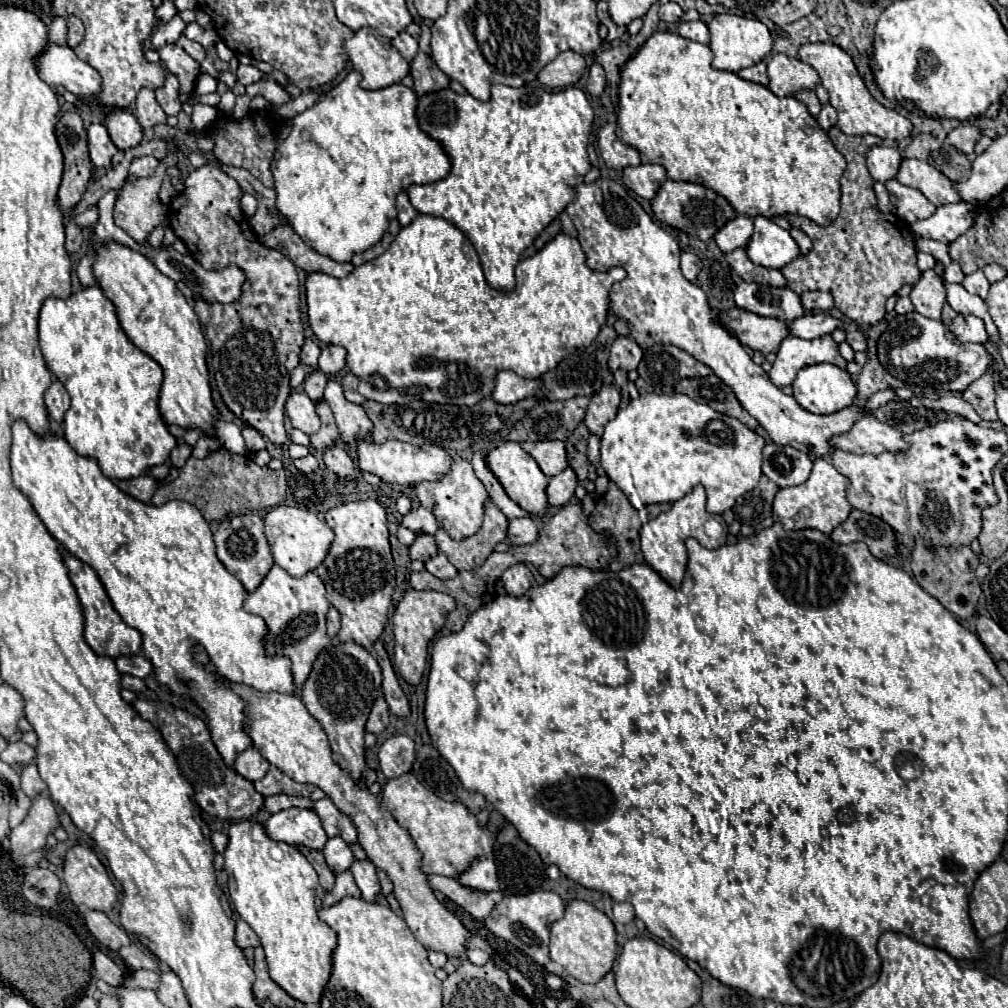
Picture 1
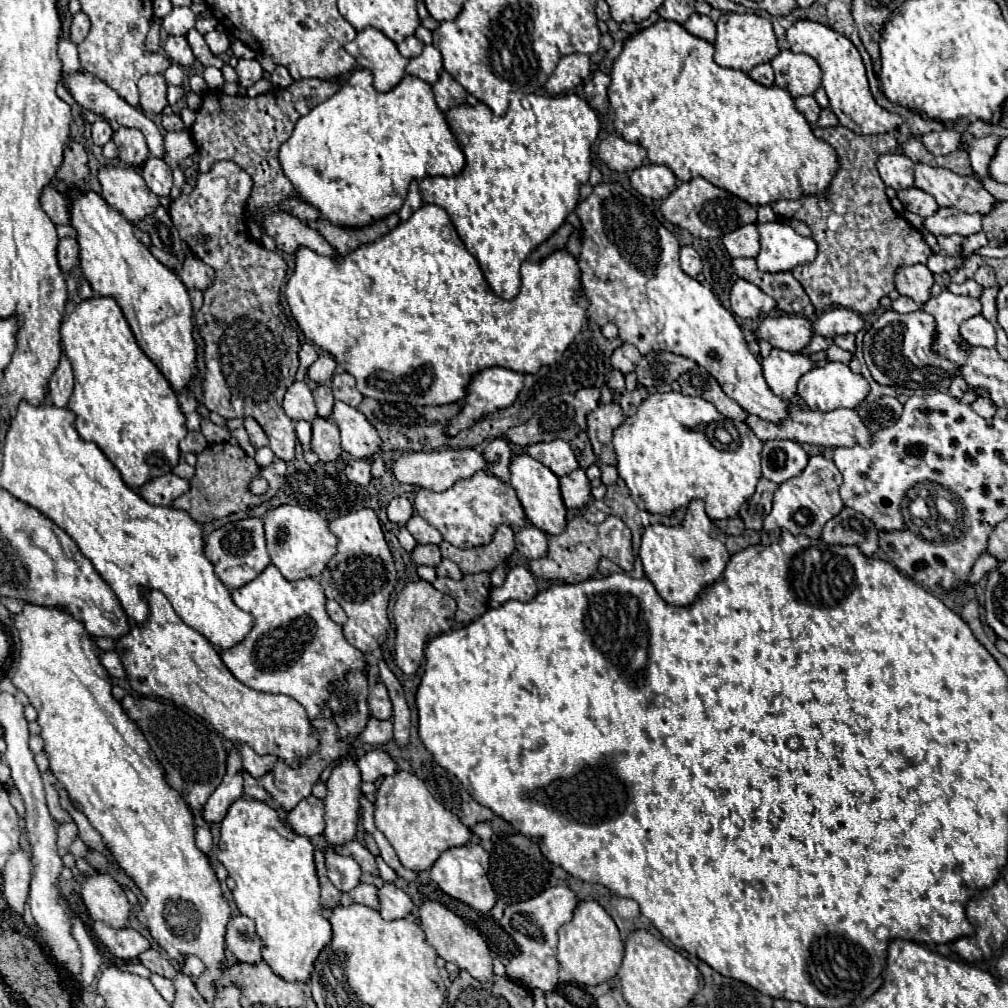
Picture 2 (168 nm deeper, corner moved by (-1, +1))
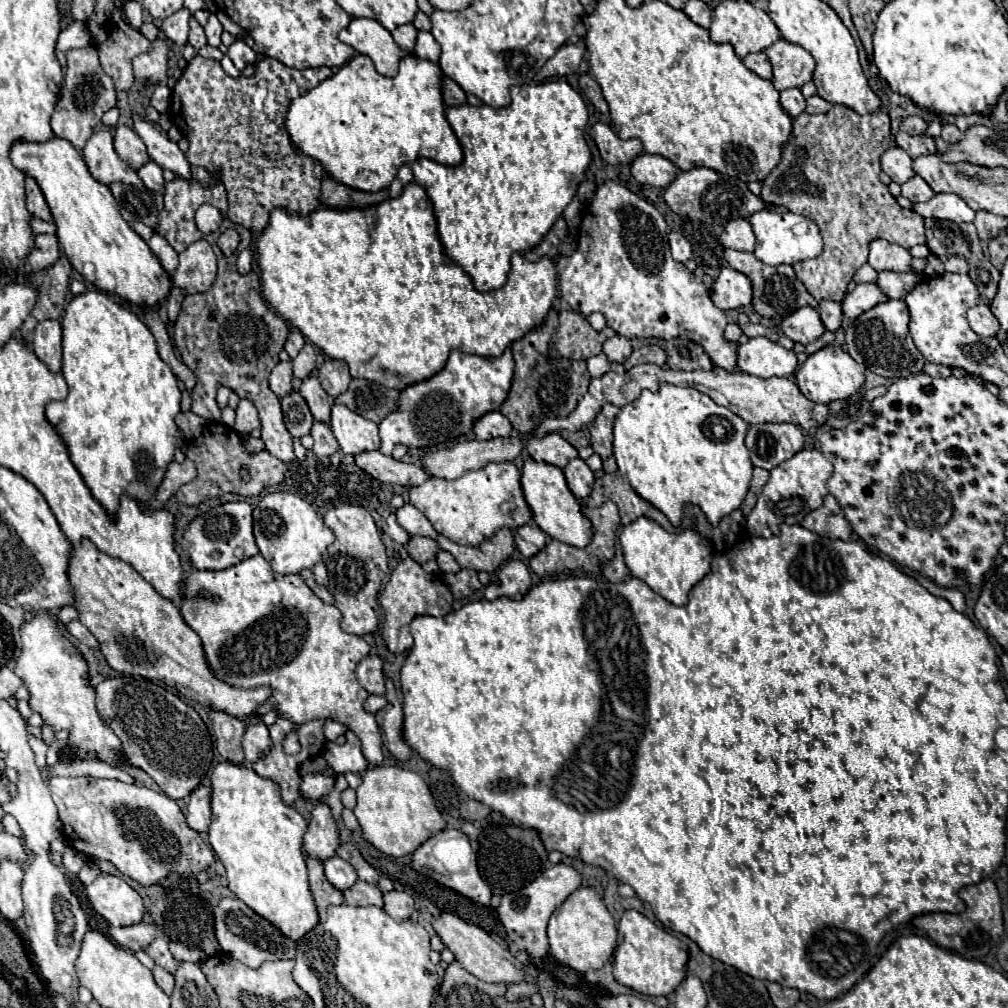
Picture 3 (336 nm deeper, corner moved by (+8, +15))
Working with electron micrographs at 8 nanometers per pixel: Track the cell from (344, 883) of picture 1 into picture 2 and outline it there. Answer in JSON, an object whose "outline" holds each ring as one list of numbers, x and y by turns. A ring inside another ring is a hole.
{"outline":[[359,884,355,890,342,893,340,904,349,906,353,903,363,904,369,908,379,908,379,896,377,896,377,886,371,884]]}

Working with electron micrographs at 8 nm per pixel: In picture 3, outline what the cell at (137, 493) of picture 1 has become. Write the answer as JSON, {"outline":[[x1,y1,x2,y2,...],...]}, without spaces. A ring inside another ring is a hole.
{"outline":[[184,460,182,464,170,462,168,472,164,474,164,480,162,480,160,488,156,488,156,500,160,504,166,504,182,484,186,484,186,482,190,482,194,478,196,478,194,462,190,462,190,460]]}

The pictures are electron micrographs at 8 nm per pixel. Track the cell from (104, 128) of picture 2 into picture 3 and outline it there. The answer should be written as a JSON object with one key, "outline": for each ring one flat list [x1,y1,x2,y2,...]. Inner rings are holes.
{"outline":[[92,46,88,48,78,48,78,50,68,50,66,52,66,76,64,76,64,86,62,86,62,96,56,112,56,136,72,142,74,148,82,150,86,140,92,136,94,128,100,124,100,118,104,112,116,106,116,90,112,80,104,74,98,54]]}

